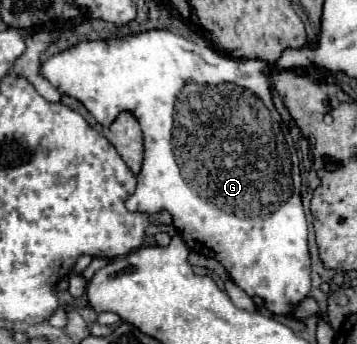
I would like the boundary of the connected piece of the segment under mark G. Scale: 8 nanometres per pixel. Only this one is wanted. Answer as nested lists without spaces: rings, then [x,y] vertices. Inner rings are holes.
[[[145,31],[139,35],[129,35],[129,37],[115,37],[115,39],[97,39],[97,41],[81,41],[71,49],[65,49],[47,61],[41,63],[41,75],[61,93],[75,97],[85,105],[85,109],[101,123],[103,127],[109,127],[113,119],[121,111],[131,111],[141,127],[143,127],[144,159],[141,170],[137,175],[137,189],[135,193],[127,199],[127,209],[129,211],[143,211],[143,213],[159,213],[161,209],[167,209],[173,217],[173,225],[183,237],[183,241],[189,245],[191,251],[197,251],[201,255],[207,255],[211,259],[217,259],[227,273],[231,275],[233,283],[241,287],[249,297],[261,297],[265,301],[265,307],[277,315],[291,315],[291,309],[301,303],[301,299],[307,297],[311,289],[311,255],[307,247],[307,219],[303,213],[301,197],[301,170],[299,158],[293,139],[289,135],[289,129],[281,123],[279,113],[273,107],[271,101],[271,81],[269,81],[269,67],[263,61],[247,61],[247,59],[231,59],[219,55],[211,45],[197,45],[181,35],[175,35],[171,31]],[[223,83],[233,83],[237,87],[243,87],[247,91],[239,89],[223,89]]]

